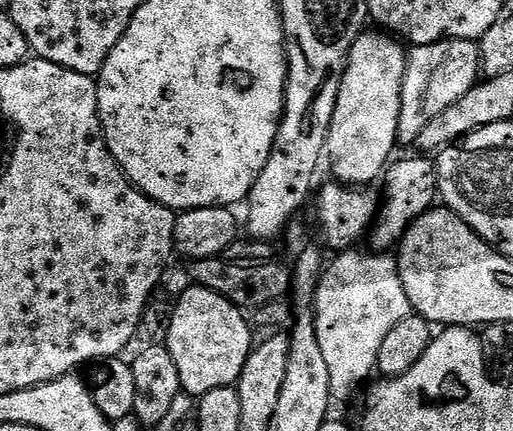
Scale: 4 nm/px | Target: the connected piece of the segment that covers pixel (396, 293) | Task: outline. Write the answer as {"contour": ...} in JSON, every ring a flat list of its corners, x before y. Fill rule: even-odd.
{"contour":[[354,248,338,253,333,263,321,275,315,299,315,321,319,336,319,349,323,352,323,361,327,363,327,376,331,376,331,399,334,403,345,402,377,370,377,357,387,332,395,328,404,318,410,317,411,307,403,280,397,271,397,258,385,252,360,254]]}

